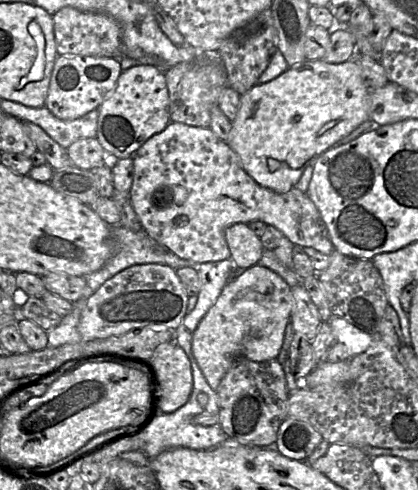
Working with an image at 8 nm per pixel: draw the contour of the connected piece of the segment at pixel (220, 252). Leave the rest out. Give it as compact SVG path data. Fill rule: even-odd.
M170 122L162 132L149 138L132 159L133 182L129 191L132 207L146 234L179 258L199 264L230 258L225 240L226 228L253 220L274 226L295 245L311 247L326 255L334 251L320 213L306 192L293 187L280 194L260 186L244 170L239 156L209 128Z

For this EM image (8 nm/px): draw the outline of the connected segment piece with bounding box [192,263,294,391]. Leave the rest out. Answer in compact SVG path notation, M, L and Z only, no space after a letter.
M257 263L235 272L192 337L193 356L210 387L217 390L237 358L255 362L277 359L293 306L291 287L270 269Z

